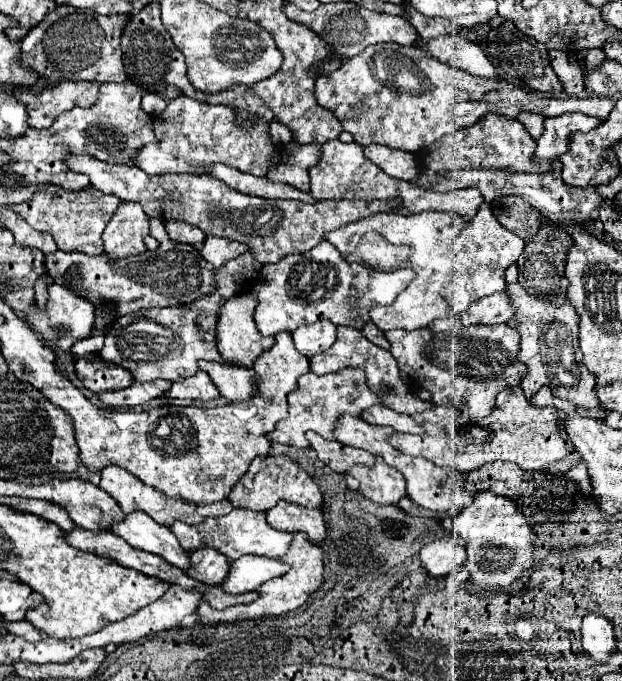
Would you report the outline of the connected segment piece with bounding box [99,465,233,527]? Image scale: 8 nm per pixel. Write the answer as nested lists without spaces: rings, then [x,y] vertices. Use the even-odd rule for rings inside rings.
[[[105,467],[103,473],[101,473],[101,483],[99,487],[103,491],[107,491],[115,501],[117,505],[125,511],[125,513],[133,513],[133,511],[143,511],[147,513],[153,521],[157,521],[159,525],[173,525],[173,521],[183,521],[187,525],[199,525],[201,521],[205,521],[207,517],[221,517],[221,515],[227,515],[233,507],[227,499],[219,501],[219,503],[211,503],[211,505],[195,505],[195,503],[189,503],[181,497],[167,497],[165,493],[153,489],[153,487],[147,487],[145,483],[141,483],[135,475],[123,471],[121,467]]]

